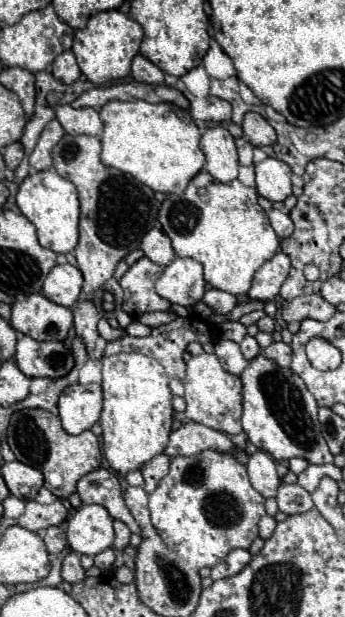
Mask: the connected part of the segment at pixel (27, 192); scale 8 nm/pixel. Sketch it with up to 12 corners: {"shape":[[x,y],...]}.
{"shape":[[54,168],[32,172],[16,206],[56,254],[78,244],[76,186]]}

